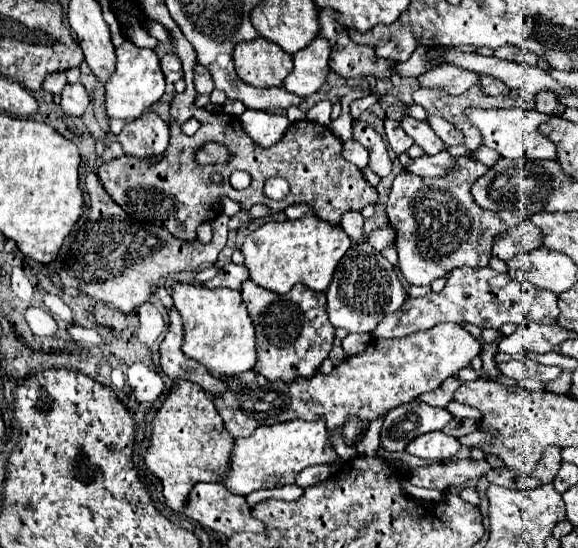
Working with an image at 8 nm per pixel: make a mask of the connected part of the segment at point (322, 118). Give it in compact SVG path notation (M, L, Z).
M321 101L315 104L308 112L307 119L328 126L331 123L332 103Z

